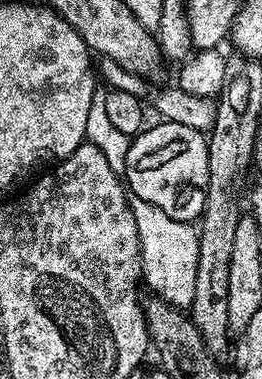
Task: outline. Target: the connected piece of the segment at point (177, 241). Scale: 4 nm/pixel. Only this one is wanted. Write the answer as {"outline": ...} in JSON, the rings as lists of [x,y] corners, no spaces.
{"outline":[[[133,198],[132,213],[138,237],[140,238],[140,258],[142,277],[154,287],[163,298],[174,307],[191,308],[195,297],[196,278],[198,277],[199,230],[192,223],[183,223],[150,205],[146,201]]]}

